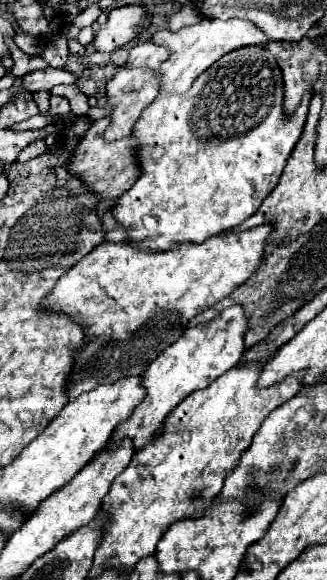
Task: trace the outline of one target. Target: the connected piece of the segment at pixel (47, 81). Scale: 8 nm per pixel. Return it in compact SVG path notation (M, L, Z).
M42 69L42 71L32 71L28 75L24 75L22 79L22 87L30 93L40 91L40 89L52 89L54 85L74 85L76 83L76 73L70 69Z

